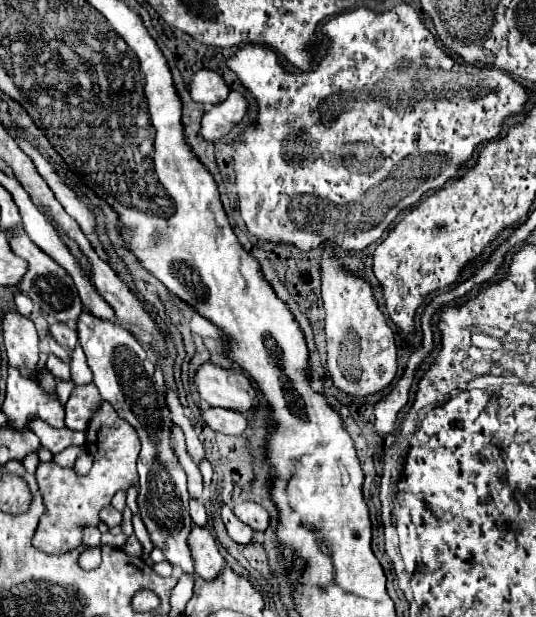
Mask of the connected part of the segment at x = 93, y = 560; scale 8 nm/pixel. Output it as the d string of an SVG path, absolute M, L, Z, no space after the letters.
M86 547L79 556L79 565L85 570L98 567L101 563L101 549L97 547Z

